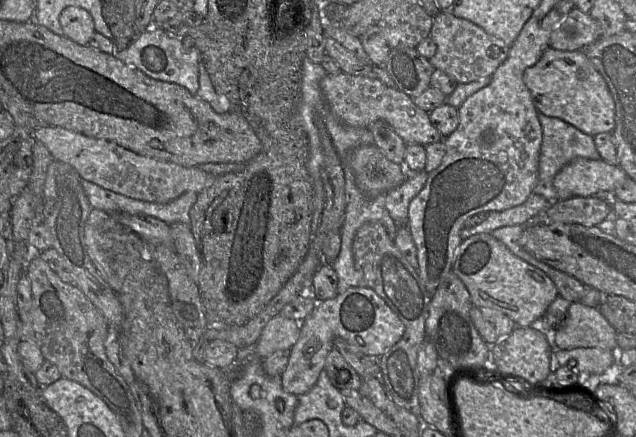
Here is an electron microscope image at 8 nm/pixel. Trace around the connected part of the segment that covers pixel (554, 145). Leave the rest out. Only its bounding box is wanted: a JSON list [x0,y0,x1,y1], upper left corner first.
[533,110,601,203]

